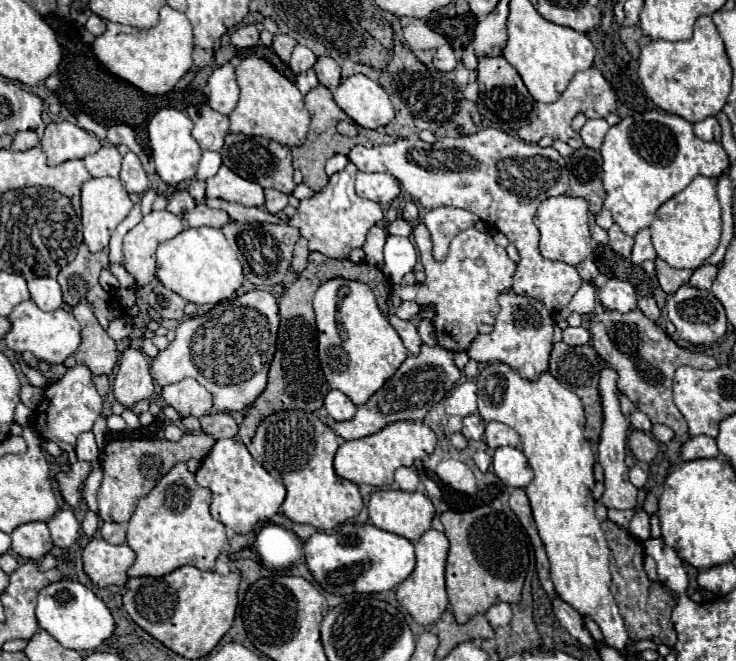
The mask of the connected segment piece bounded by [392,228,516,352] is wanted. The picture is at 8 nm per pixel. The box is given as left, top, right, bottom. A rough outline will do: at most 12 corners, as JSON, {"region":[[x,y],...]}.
{"region":[[414,230],[424,286],[392,286],[401,300],[430,304],[438,344],[468,350],[516,264],[488,232],[454,236],[432,256]]}

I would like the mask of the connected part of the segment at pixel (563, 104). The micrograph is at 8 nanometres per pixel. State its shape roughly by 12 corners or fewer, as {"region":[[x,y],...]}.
{"region":[[600,70],[578,72],[552,104],[518,136],[538,142],[552,136],[582,148],[570,130],[576,114],[606,118],[616,94]]}

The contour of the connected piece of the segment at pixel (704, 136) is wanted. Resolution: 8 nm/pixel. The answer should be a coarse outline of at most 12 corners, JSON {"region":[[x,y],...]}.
{"region":[[716,118],[694,124],[700,140],[720,142]]}

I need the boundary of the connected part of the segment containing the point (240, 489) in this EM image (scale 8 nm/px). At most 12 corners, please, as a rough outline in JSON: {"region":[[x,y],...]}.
{"region":[[236,438],[216,440],[196,482],[236,534],[268,522],[286,496]]}

